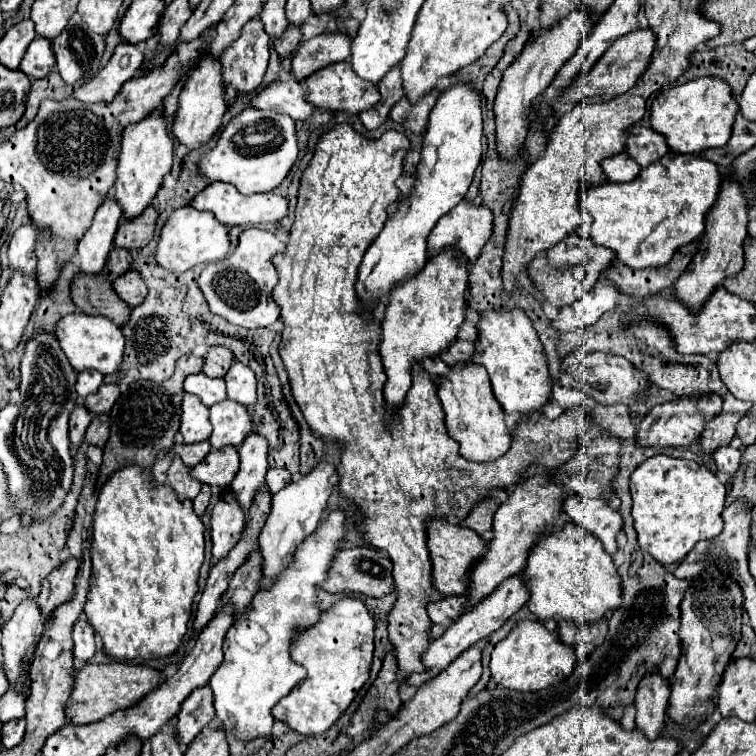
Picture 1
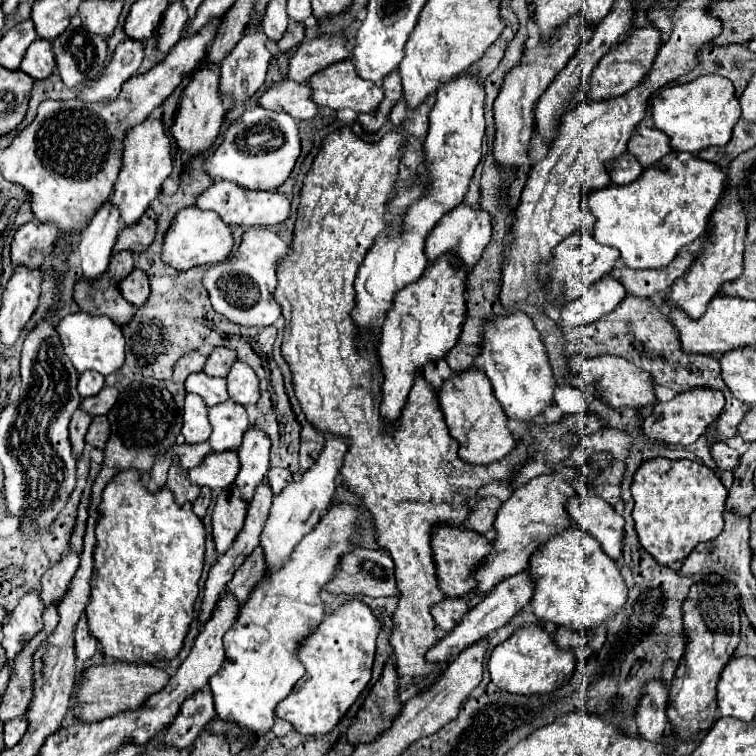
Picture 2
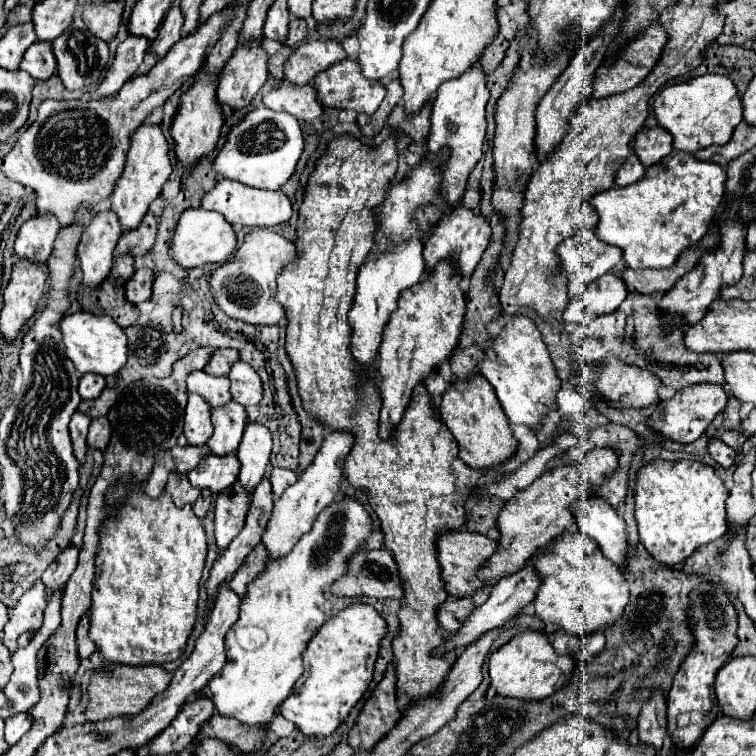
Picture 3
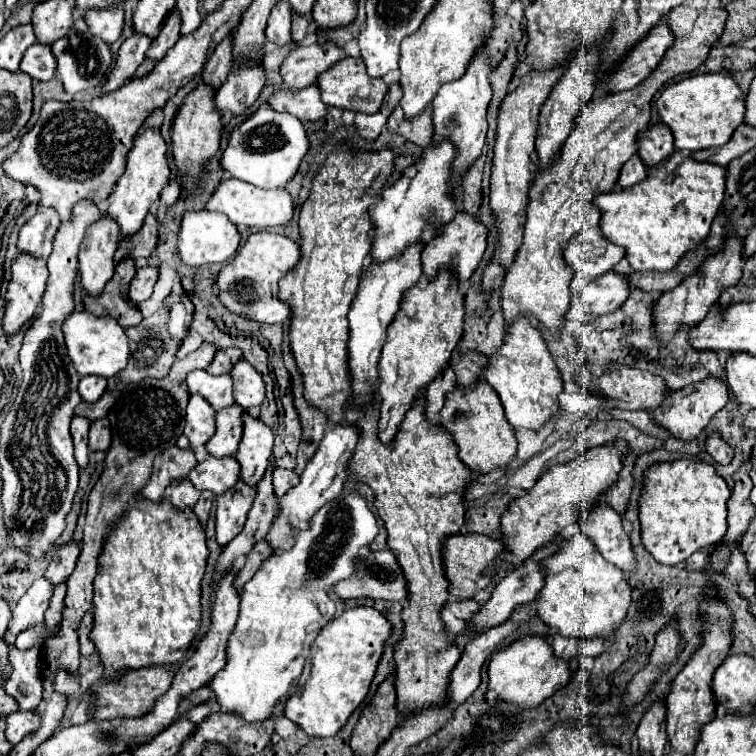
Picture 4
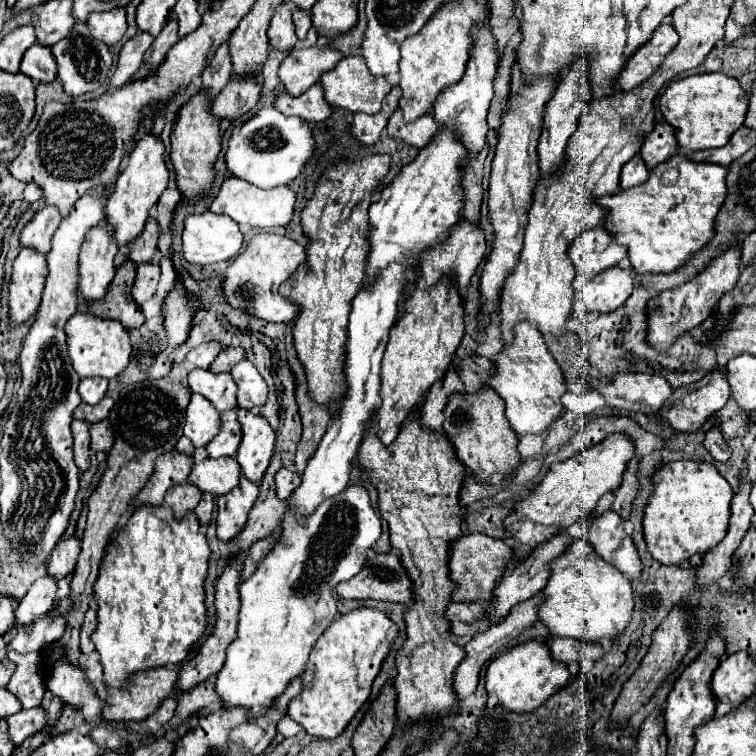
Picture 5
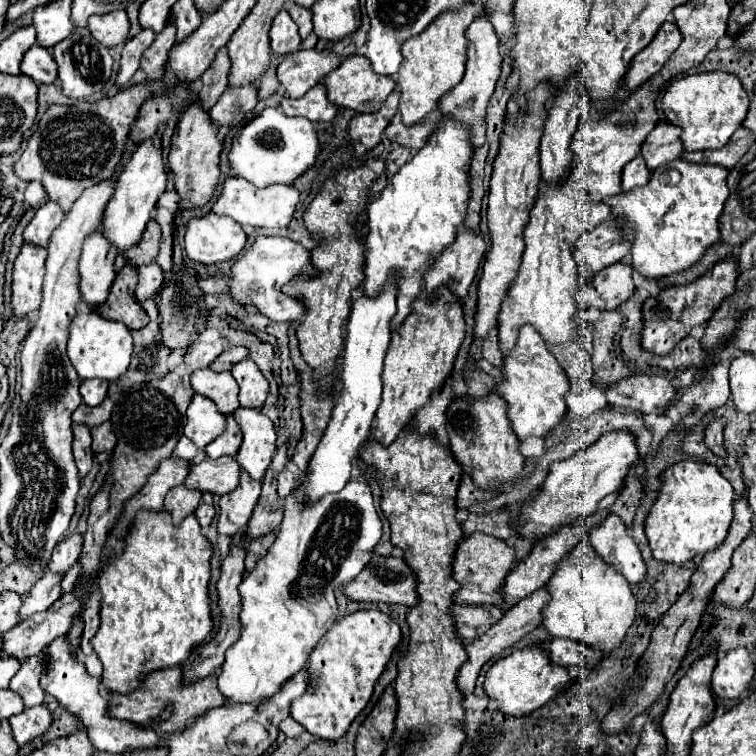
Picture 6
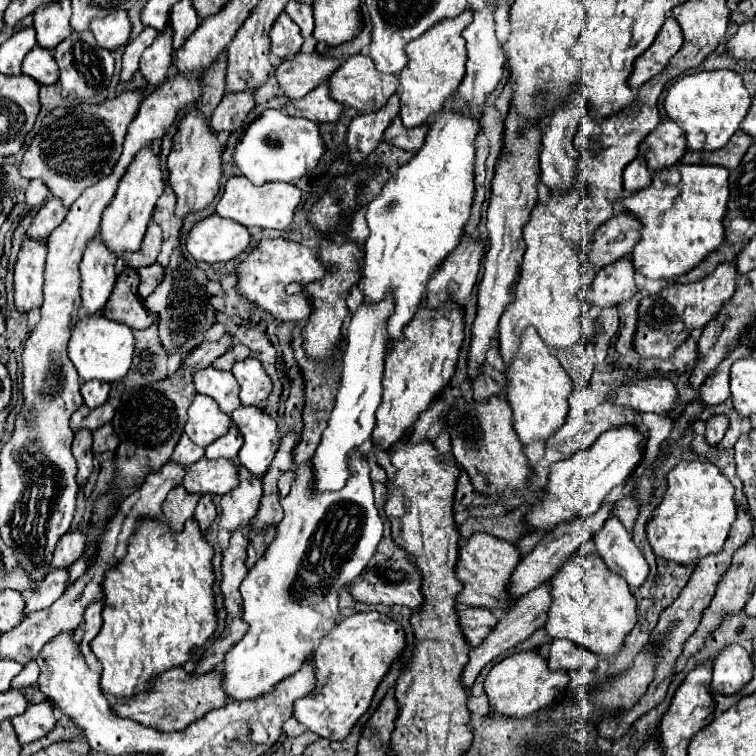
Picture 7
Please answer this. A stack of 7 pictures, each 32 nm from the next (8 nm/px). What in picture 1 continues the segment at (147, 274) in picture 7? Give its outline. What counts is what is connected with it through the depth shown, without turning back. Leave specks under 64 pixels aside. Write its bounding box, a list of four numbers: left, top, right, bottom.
[114,270,148,308]

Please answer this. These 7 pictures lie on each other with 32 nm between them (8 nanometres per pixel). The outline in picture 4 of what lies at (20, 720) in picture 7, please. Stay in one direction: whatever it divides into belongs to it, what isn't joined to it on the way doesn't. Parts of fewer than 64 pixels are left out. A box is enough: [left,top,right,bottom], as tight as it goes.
[6,710,42,744]

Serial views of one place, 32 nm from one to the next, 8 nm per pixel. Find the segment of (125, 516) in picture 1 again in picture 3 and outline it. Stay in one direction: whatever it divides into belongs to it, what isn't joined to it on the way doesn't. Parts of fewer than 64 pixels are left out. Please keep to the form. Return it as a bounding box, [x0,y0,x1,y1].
[90,486,208,664]

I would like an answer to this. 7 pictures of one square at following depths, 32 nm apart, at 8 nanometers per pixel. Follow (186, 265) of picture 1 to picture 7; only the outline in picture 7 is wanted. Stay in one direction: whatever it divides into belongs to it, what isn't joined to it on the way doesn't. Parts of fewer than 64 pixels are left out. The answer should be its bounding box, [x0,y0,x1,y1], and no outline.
[186,214,248,264]

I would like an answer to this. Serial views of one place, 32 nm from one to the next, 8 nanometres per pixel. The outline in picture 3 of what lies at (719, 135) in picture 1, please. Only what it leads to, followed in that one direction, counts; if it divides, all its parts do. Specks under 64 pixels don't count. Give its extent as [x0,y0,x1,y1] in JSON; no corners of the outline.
[654,74,742,152]

